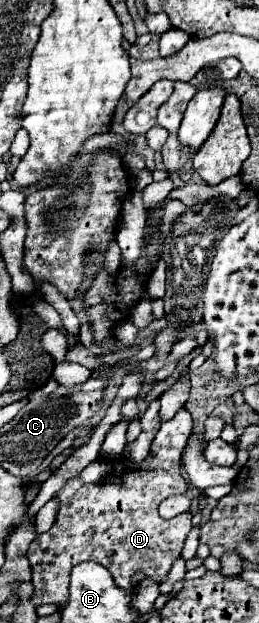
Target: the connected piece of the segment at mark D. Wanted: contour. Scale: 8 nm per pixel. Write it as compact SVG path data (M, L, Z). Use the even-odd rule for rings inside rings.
M180 408L172 420L164 422L152 440L150 454L142 462L128 462L124 458L118 458L114 462L114 472L100 480L98 484L82 484L80 478L68 480L66 486L56 494L60 500L58 516L52 528L46 534L40 534L38 540L34 540L28 548L28 560L32 566L32 584L34 584L34 596L32 600L36 606L52 602L62 606L68 596L68 576L70 568L78 562L92 560L102 566L106 566L118 584L118 588L134 588L140 580L152 578L154 582L164 582L166 574L172 566L172 562L180 556L184 538L192 526L192 514L180 514L172 520L162 520L158 516L158 504L174 494L186 494L186 480L180 474L180 456L184 452L184 446L192 434L192 416L186 408Z

